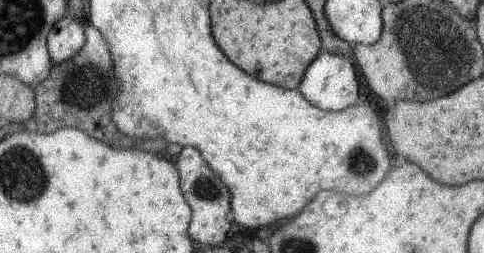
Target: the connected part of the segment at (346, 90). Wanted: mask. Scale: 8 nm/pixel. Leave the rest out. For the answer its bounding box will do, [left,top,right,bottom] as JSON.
[297,52,358,110]

